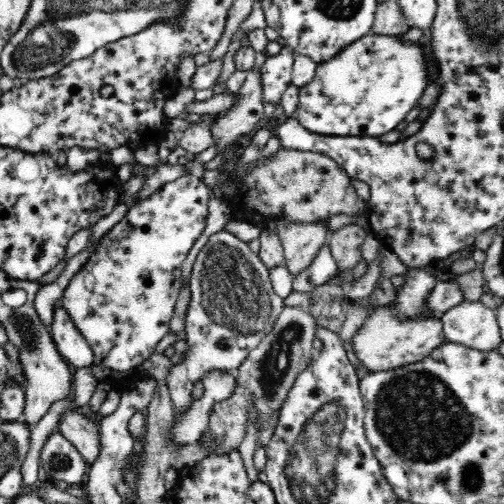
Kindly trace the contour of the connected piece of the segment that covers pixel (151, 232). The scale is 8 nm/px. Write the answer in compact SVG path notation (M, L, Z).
M188 174L174 180L174 182L164 184L164 186L155 191L150 198L140 200L140 202L136 202L134 206L130 206L126 215L100 239L100 244L98 244L96 250L90 254L88 262L80 268L80 272L76 272L76 274L72 276L72 280L70 280L65 288L60 301L64 309L68 311L68 315L76 325L76 328L80 331L80 334L82 334L86 342L90 345L94 355L94 365L109 368L113 372L124 372L128 374L128 372L138 368L142 362L146 362L146 360L153 355L156 344L168 334L170 319L172 318L175 302L182 286L182 279L180 278L180 276L182 276L182 264L184 264L188 252L192 250L192 245L202 232L204 232L204 228L206 228L208 202L210 202L210 189L208 189L208 186L204 184L202 179L195 175Z

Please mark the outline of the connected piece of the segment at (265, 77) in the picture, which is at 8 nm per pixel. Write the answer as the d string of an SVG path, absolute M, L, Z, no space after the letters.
M288 47L282 48L279 54L266 56L260 69L265 102L276 107L280 104L282 94L291 84L294 59L294 52Z

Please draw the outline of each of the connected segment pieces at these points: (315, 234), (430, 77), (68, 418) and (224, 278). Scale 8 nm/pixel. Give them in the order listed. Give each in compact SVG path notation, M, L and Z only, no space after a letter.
M272 219L267 222L267 228L280 237L284 249L284 265L294 276L312 264L330 237L328 223L324 224L321 220L294 223L286 219Z
M368 34L356 40L326 62L318 63L314 80L299 87L300 104L296 117L308 131L318 135L347 137L377 137L395 130L406 118L406 114L418 106L426 87L434 81L435 72L431 60L426 59L420 44L402 42L397 36L378 36Z
M66 412L59 422L57 431L80 452L90 465L100 458L100 428L97 421L78 412Z
M222 229L208 237L208 241L202 247L196 257L191 271L190 304L186 312L185 344L188 350L184 350L184 359L175 364L168 374L170 397L173 401L173 409L176 416L184 415L195 402L192 398L192 389L197 381L214 369L230 371L234 377L238 372L238 367L246 360L248 353L258 346L259 341L267 332L272 330L275 321L284 308L284 299L274 293L274 289L269 277L269 270L262 264L262 259L254 253L248 243L244 242L234 234Z

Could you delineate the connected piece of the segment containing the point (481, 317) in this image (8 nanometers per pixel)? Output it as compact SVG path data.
M464 299L458 306L450 308L440 317L447 342L463 344L484 352L497 350L503 342L496 318L496 310L487 308L480 301L470 302Z

